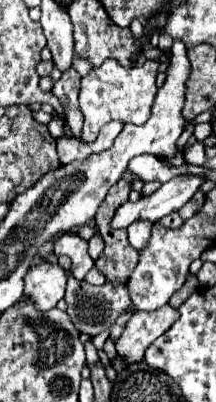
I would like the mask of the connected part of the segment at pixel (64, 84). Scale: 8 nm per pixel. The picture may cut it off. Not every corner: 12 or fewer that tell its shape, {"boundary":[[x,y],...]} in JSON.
{"boundary":[[70,68],[54,82],[54,96],[62,102],[66,124],[82,136],[78,112],[80,74]]}

